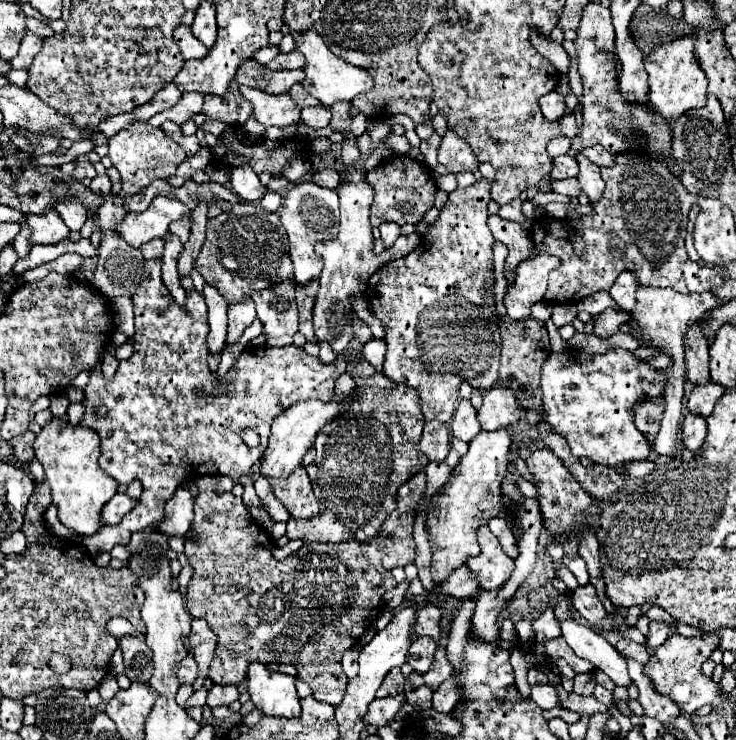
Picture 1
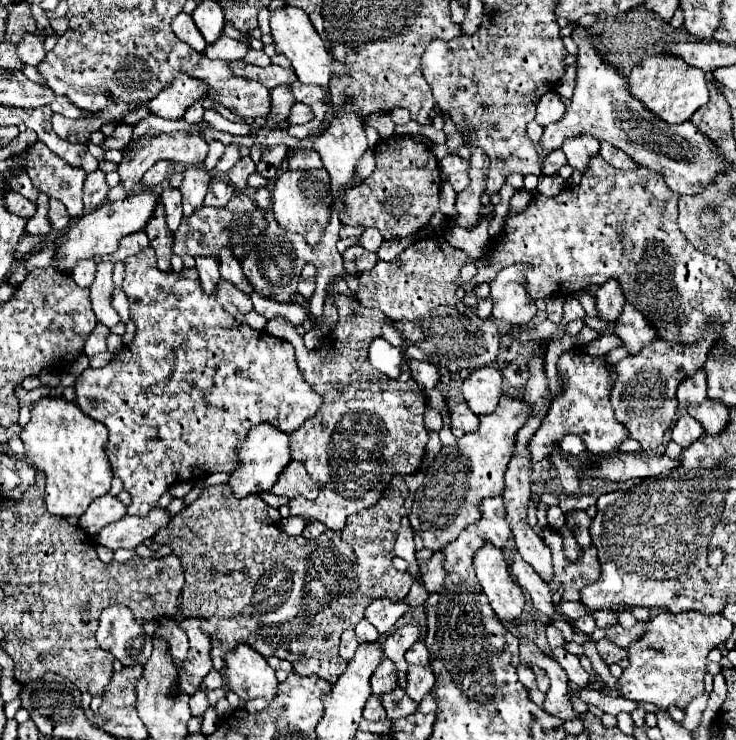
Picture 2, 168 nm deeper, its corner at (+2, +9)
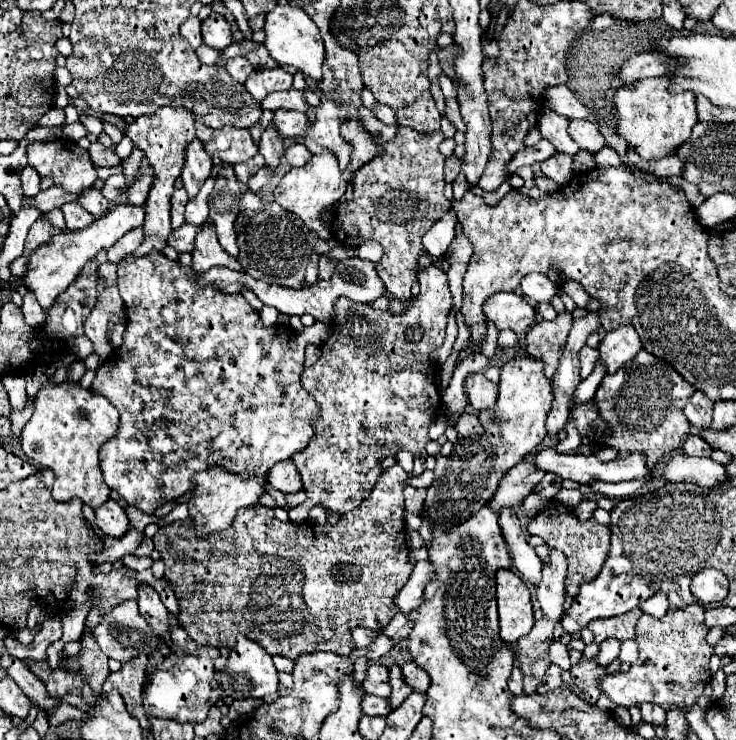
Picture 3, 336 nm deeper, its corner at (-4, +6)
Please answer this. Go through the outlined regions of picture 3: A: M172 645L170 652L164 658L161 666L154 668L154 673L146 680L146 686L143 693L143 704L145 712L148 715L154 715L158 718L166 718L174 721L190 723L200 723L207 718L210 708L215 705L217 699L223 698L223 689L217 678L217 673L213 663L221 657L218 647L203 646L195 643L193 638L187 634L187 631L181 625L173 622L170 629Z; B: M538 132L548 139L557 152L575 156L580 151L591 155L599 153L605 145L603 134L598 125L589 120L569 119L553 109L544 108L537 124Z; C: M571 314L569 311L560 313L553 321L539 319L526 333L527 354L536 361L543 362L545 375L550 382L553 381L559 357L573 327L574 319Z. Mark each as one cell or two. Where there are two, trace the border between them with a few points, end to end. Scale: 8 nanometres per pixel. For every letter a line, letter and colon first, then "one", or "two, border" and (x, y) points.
A: one
B: two, border (571, 119), (566, 130), (570, 138), (580, 149)
C: one

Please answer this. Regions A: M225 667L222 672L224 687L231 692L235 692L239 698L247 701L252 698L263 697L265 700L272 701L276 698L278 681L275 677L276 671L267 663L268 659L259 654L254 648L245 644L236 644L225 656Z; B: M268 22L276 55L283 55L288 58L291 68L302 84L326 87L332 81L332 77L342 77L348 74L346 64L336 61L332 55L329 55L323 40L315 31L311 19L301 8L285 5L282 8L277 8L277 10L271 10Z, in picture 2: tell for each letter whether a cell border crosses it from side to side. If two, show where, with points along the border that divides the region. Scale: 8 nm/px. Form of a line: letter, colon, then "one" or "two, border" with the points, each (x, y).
A: one
B: one

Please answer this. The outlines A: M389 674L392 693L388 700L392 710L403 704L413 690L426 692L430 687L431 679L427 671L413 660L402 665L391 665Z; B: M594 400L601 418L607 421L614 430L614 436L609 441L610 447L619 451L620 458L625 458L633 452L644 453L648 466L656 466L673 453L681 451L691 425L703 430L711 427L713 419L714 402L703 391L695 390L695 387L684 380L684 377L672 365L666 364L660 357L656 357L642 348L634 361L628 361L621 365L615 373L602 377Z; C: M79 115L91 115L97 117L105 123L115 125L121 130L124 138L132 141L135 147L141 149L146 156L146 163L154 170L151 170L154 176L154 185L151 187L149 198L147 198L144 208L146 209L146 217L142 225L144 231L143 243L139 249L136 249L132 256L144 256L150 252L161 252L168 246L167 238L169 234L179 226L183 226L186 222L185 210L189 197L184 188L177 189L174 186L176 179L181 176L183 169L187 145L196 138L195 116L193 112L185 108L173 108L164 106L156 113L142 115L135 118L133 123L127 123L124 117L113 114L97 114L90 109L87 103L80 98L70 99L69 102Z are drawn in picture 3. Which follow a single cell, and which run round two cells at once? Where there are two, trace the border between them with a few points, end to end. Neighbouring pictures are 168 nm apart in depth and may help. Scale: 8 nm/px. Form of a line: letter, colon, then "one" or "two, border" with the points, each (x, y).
A: two, border (402, 665), (402, 676), (414, 689)
B: two, border (696, 390), (683, 405), (683, 414), (691, 424)
C: two, border (175, 187), (169, 200), (169, 218), (173, 230)

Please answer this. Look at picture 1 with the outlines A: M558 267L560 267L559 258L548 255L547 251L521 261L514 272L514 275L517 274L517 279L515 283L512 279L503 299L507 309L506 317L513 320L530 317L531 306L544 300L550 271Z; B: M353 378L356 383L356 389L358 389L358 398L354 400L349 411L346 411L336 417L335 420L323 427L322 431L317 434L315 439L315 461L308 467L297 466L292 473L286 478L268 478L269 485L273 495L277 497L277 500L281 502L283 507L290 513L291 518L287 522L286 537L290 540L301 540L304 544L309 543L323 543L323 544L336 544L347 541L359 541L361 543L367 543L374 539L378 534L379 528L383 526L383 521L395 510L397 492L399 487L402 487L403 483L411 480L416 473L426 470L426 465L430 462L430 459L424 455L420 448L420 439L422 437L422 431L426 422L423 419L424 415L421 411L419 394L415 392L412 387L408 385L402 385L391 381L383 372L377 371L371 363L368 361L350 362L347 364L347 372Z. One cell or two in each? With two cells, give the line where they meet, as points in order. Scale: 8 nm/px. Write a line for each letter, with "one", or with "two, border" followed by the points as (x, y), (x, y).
A: one
B: two, border (306, 467), (305, 470), (319, 509), (314, 516), (291, 518)

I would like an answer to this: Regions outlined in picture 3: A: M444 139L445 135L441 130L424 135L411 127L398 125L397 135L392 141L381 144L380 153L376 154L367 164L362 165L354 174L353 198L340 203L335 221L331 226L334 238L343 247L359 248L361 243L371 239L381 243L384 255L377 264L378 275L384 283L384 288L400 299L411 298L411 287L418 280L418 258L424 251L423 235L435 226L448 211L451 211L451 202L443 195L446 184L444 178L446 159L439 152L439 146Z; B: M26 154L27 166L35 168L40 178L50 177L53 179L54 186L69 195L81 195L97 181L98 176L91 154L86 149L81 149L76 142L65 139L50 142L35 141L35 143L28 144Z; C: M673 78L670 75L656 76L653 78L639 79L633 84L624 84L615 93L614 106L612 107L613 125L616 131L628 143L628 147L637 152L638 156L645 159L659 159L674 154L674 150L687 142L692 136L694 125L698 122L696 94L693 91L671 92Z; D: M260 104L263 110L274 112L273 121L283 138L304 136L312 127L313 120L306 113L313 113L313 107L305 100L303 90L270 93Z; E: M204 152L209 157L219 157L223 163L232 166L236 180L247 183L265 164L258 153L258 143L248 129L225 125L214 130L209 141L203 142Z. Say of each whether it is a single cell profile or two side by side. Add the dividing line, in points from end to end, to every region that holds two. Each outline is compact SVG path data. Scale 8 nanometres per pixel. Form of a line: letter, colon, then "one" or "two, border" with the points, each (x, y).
A: one
B: one
C: one
D: two, border (274, 112), (278, 108), (283, 108), (299, 110), (305, 113)
E: two, border (257, 151), (249, 160), (236, 162), (231, 165)

